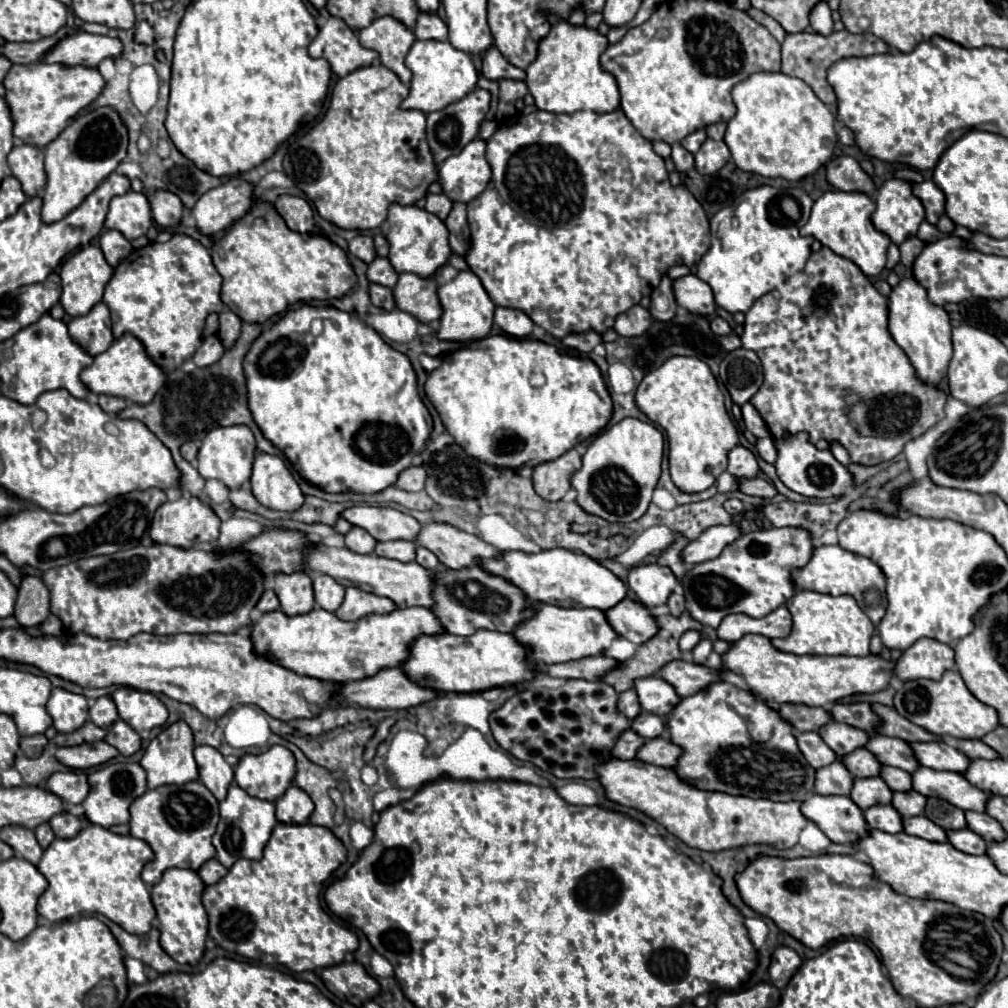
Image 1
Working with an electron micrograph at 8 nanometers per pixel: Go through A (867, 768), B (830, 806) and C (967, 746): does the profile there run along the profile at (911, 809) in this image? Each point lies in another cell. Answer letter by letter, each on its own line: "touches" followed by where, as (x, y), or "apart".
A: apart
B: apart
C: apart

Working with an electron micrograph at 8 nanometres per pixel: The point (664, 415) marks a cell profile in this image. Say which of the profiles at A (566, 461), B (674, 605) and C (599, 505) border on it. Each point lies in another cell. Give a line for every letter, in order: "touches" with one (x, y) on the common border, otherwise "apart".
A: apart
B: apart
C: touches (659, 429)

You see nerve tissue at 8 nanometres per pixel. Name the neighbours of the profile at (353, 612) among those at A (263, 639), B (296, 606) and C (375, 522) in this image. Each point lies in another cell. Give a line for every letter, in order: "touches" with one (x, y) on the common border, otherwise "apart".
A: touches (362, 616)
B: apart
C: apart

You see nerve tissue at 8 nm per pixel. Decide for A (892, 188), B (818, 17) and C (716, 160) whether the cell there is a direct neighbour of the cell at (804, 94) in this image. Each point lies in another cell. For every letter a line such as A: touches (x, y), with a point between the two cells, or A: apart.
A: apart
B: apart
C: touches (728, 148)

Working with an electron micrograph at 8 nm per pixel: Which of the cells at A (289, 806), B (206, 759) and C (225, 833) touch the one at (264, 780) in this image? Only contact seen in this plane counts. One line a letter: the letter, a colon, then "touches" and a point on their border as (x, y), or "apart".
A: touches (282, 793)
B: touches (233, 773)
C: touches (250, 794)

